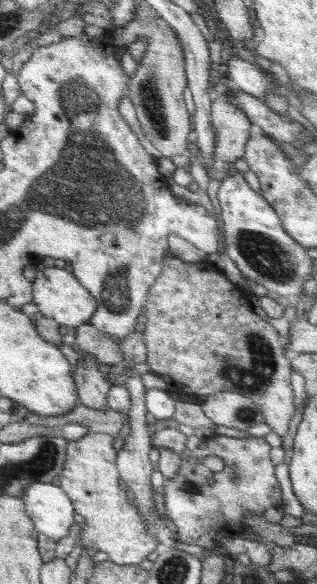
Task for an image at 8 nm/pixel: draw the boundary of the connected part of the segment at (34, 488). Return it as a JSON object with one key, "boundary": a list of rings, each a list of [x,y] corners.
{"boundary":[[[34,483],[18,498],[26,504],[30,518],[38,532],[56,543],[69,534],[74,523],[76,507],[65,490],[54,484]]]}

